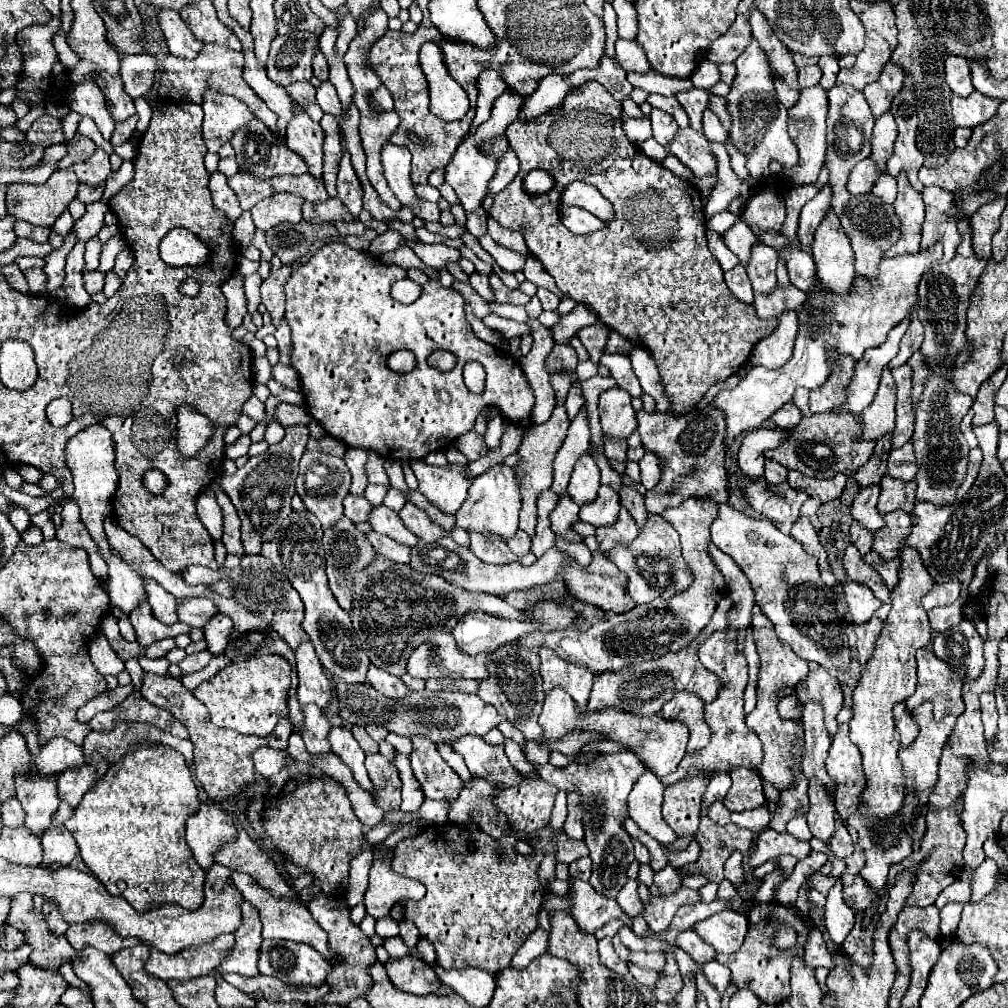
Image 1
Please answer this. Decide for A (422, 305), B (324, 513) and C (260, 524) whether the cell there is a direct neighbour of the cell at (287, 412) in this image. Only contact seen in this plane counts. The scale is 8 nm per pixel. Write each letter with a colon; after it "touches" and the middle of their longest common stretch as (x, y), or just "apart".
A: touches (309, 412)
B: apart
C: touches (296, 424)

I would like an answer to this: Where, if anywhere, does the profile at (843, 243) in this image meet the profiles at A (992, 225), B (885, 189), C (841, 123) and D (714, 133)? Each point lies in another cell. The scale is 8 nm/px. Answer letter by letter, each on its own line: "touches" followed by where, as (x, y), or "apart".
A: apart
B: touches (849, 242)
C: touches (834, 211)
D: apart

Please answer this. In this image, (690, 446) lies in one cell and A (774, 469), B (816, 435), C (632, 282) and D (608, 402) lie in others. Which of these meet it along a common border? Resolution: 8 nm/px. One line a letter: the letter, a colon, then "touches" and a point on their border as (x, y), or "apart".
A: apart
B: apart
C: touches (680, 414)
D: touches (637, 420)

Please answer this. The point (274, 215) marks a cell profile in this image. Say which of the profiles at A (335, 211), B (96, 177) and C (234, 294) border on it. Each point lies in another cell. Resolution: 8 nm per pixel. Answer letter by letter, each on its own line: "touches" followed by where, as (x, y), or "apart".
A: touches (301, 210)
B: apart
C: apart

